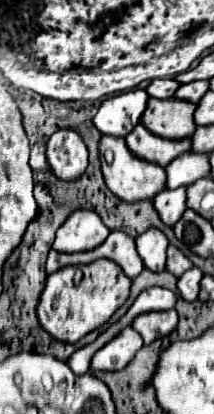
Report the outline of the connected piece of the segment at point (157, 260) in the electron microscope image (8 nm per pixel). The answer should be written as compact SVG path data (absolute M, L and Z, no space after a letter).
M148 229L148 233L136 237L136 247L146 269L154 273L164 271L166 247L168 247L168 239L164 237L164 233L160 233L158 229Z

